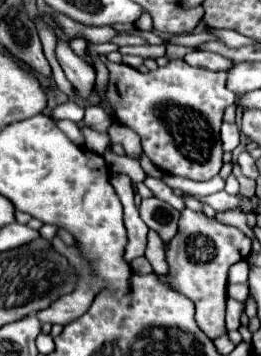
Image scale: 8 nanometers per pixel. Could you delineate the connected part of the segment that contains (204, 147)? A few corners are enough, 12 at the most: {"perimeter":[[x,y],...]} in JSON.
{"perimeter":[[171,59],[109,69],[81,109],[109,109],[163,173],[207,181],[235,103],[225,71]]}

